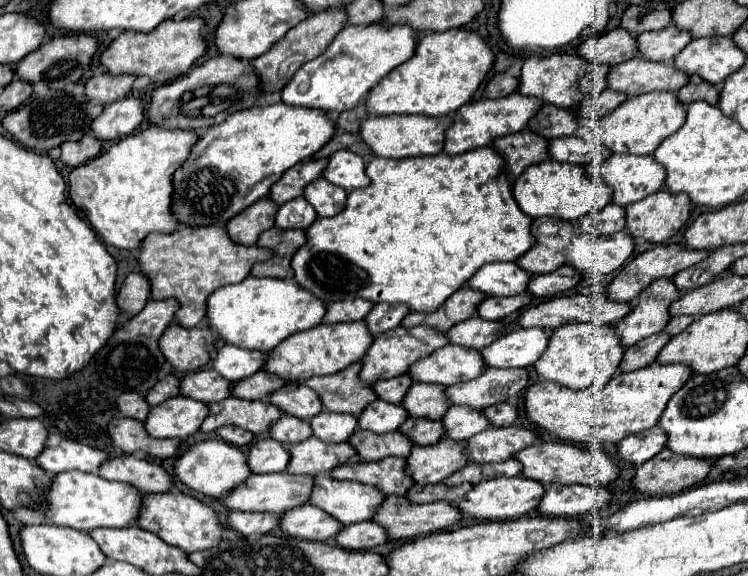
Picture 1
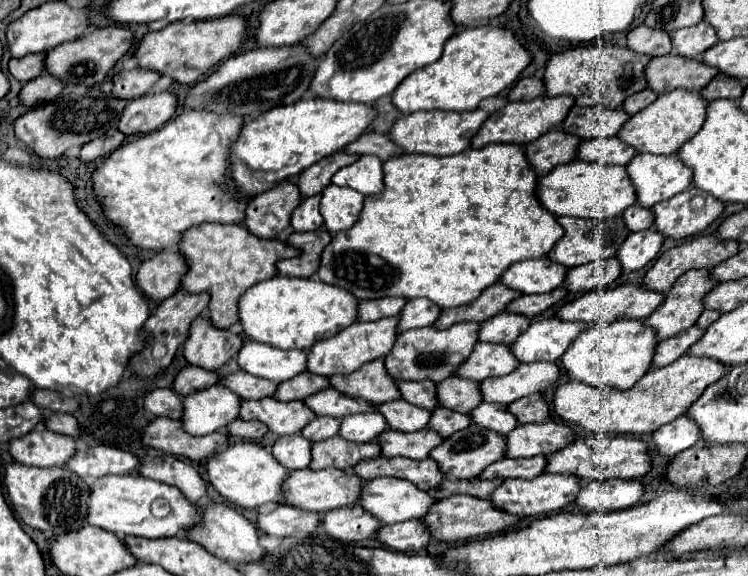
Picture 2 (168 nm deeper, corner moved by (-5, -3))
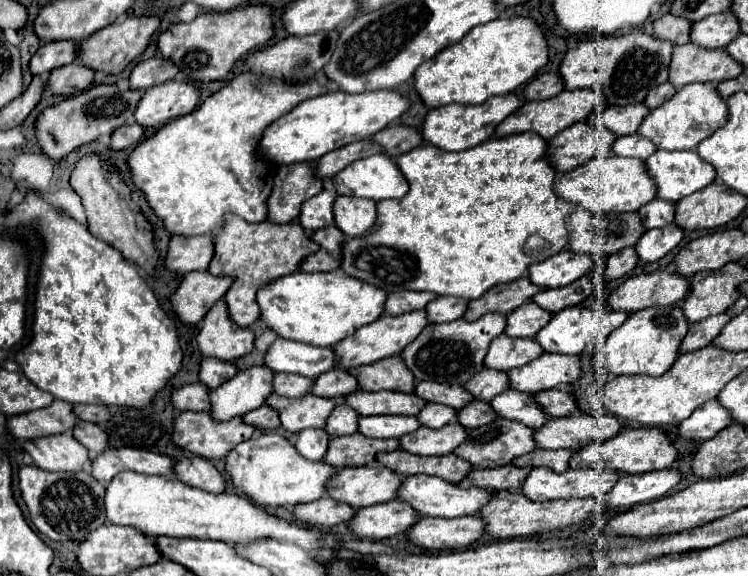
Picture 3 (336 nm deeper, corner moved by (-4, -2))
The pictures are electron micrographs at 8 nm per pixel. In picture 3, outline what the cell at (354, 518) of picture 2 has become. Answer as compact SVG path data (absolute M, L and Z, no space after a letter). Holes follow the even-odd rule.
M390 501L390 503L380 503L372 507L358 509L354 519L348 523L350 529L360 537L360 539L386 539L398 533L410 531L414 523L420 519L420 513L412 509L406 501Z

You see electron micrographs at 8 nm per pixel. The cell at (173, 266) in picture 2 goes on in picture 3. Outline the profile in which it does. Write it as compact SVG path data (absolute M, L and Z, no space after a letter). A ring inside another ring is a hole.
M172 235L166 267L176 273L190 273L208 269L214 257L214 235Z

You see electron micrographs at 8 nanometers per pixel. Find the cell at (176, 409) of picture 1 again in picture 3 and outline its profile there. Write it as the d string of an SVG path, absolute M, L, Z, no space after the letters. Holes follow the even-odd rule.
M266 365L250 367L240 371L228 383L222 383L218 389L212 389L212 417L216 421L228 421L236 415L246 415L252 409L258 409L272 395L272 377L274 369ZM264 375L266 375L266 393L264 393Z

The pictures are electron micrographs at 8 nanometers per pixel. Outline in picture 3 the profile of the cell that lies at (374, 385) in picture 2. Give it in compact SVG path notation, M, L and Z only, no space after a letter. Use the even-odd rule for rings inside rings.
M386 357L380 359L378 363L370 365L360 365L352 369L356 375L360 389L364 391L404 391L404 393L414 393L416 389L416 377L414 373L406 367L402 357Z

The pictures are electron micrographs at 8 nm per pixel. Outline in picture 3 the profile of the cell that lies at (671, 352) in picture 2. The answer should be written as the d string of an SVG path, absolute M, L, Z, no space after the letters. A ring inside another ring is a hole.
M722 313L722 315L714 315L714 317L706 317L698 323L694 323L694 327L690 327L684 343L680 345L682 353L688 353L688 351L696 351L696 349L702 349L706 345L710 345L724 329L724 325L730 321L732 317Z

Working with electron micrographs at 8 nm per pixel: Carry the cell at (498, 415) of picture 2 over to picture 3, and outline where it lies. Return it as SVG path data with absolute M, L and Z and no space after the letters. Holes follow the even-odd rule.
M508 389L492 399L492 407L500 417L518 419L520 423L526 423L534 429L542 427L550 419L550 415L536 403L536 395L514 389Z

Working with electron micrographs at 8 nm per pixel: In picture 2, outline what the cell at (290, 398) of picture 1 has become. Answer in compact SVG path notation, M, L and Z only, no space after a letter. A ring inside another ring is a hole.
M325 388L317 394L311 394L303 402L309 410L317 412L317 416L331 416L331 418L339 418L339 420L349 414L377 410L377 408L365 408L365 404L361 404L361 400L349 400L349 396L341 396L339 392L333 392L333 388Z

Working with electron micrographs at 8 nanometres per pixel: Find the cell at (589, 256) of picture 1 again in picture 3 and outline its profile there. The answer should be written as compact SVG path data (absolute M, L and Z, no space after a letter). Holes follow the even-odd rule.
M670 223L668 227L646 231L644 239L636 243L636 251L642 261L660 261L664 255L676 249L682 239L684 239L684 229L678 227L676 223Z

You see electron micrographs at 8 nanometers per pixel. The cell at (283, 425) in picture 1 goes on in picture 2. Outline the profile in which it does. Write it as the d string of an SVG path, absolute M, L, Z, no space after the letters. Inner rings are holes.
M315 418L311 420L299 434L307 440L313 440L313 442L319 442L319 440L325 440L325 438L331 438L337 434L337 428L339 428L339 420L337 418Z

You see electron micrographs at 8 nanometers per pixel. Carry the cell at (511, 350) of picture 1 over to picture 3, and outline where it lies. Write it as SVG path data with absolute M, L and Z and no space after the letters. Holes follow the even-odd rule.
M570 307L570 309L556 313L552 317L552 323L548 323L548 327L544 327L544 331L540 331L540 335L536 335L536 341L540 341L540 345L544 347L546 353L566 353L566 351L584 353L594 341L598 341L598 339L606 341L606 337L614 329L618 329L620 323L624 323L628 319L628 315L630 313L626 313L626 311L612 311L612 309Z

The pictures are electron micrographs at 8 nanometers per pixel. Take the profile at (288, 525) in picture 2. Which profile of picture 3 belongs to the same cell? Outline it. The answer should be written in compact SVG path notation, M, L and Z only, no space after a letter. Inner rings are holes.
M322 497L318 501L294 507L294 515L296 521L308 523L312 527L334 527L340 523L348 523L356 515L356 507L332 497Z

